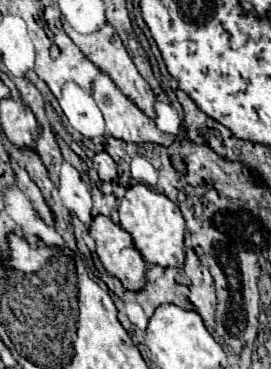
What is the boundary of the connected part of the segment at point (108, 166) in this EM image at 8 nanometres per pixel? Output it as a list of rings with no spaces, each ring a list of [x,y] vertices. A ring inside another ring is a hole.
[[[105,151],[97,153],[91,161],[93,161],[93,169],[97,171],[101,181],[113,181],[117,177],[117,165]]]

